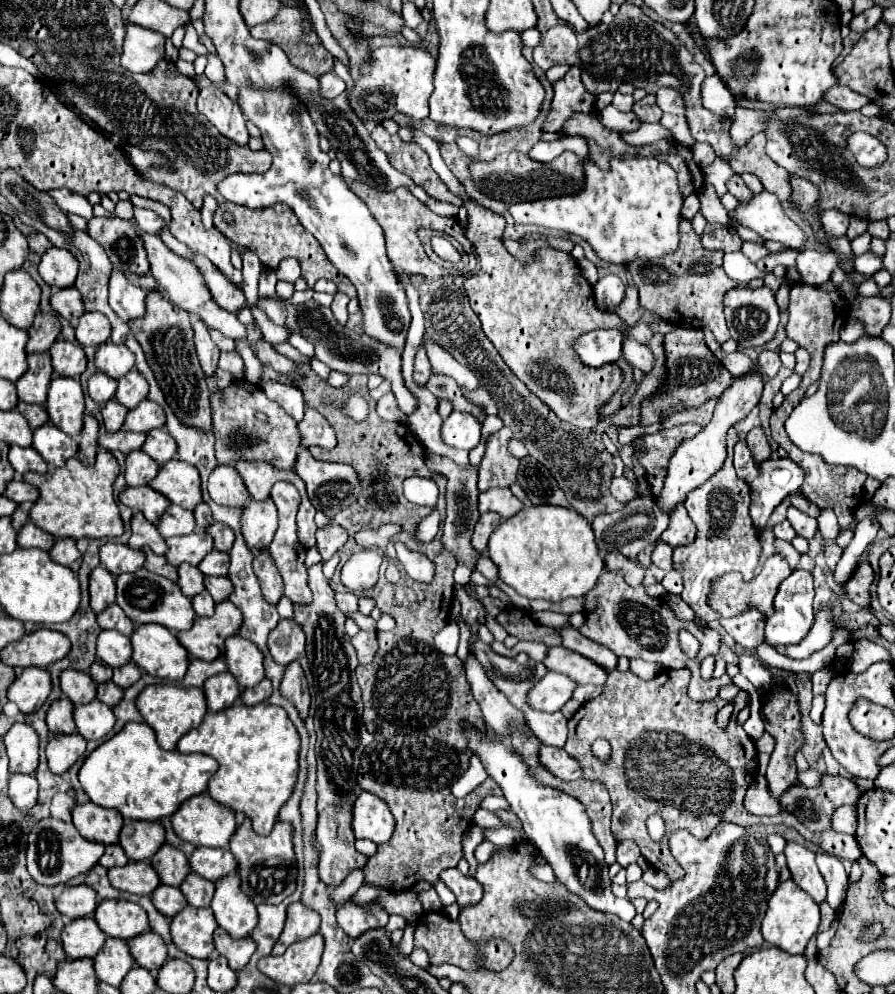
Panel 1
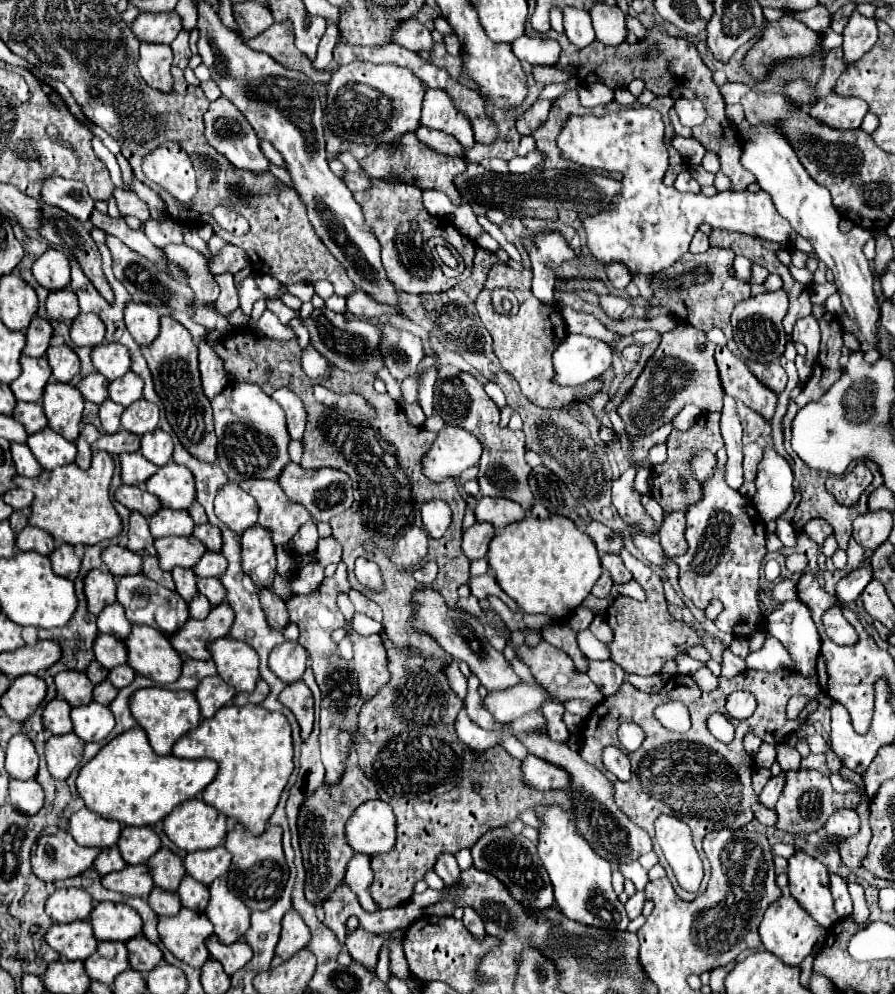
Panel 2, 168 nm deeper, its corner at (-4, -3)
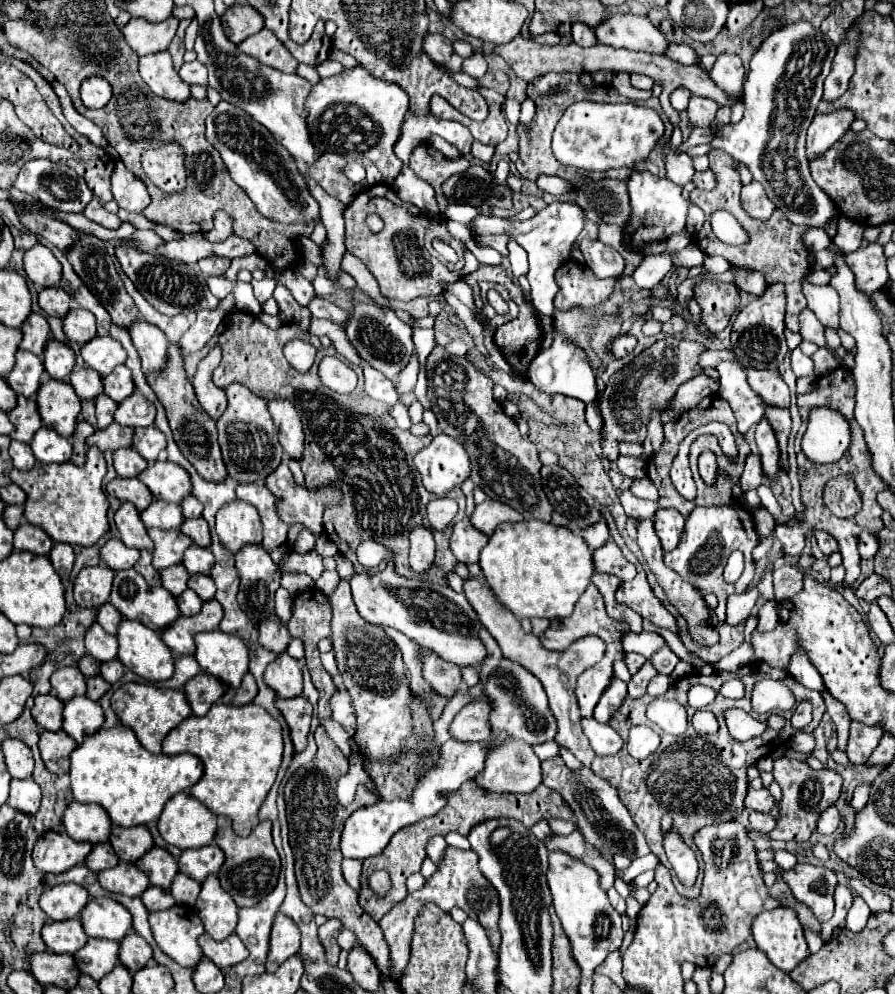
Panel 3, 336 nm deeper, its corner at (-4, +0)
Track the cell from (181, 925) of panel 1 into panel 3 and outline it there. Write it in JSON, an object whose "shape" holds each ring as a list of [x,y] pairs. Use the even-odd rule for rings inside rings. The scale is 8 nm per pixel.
{"shape":[[[173,906],[163,912],[151,912],[149,924],[157,946],[177,964],[195,968],[203,958],[197,936],[201,936],[205,930],[201,920],[191,914],[187,906]]]}

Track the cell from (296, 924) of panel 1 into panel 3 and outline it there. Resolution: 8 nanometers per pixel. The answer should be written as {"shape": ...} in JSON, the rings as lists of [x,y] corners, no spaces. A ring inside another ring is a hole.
{"shape":[[[279,912],[279,914],[275,916],[273,928],[271,928],[269,954],[267,954],[265,970],[267,970],[267,972],[275,972],[281,962],[285,962],[285,960],[291,958],[293,954],[297,954],[299,938],[301,938],[301,934],[297,932],[295,924],[293,924],[285,914]]]}

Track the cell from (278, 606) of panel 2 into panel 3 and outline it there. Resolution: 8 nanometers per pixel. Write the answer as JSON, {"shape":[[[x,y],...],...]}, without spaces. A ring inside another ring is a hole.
{"shape":[[[271,620],[269,624],[259,626],[259,646],[273,652],[283,654],[287,650],[287,644],[291,642],[291,636],[285,626],[279,624],[279,620]]]}

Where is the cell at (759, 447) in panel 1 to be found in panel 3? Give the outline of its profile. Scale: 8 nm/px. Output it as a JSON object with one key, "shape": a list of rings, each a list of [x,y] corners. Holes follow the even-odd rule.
{"shape":[[[749,454],[745,460],[745,470],[741,476],[741,490],[747,492],[751,488],[759,488],[765,482],[765,474],[761,468],[761,460],[755,454]]]}

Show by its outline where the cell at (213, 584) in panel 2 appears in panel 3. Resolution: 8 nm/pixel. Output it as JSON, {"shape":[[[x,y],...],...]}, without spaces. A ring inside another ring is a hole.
{"shape":[[[191,574],[187,586],[189,586],[201,600],[213,598],[215,588],[213,588],[213,580],[209,580],[207,574]]]}

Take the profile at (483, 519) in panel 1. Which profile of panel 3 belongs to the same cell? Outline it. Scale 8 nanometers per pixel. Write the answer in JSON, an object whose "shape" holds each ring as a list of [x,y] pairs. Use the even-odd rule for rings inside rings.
{"shape":[[[463,518],[453,526],[453,534],[449,542],[451,542],[451,552],[457,558],[457,562],[471,564],[471,562],[479,562],[479,552],[487,544],[487,540],[489,538],[483,532],[477,532],[471,526],[471,522]]]}

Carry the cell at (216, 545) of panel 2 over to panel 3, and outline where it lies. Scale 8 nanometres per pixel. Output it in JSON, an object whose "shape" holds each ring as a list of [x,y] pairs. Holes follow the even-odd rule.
{"shape":[[[193,518],[193,520],[183,520],[181,528],[179,528],[183,534],[187,534],[193,544],[201,546],[201,548],[207,548],[211,538],[209,538],[209,526],[205,524],[203,518]]]}

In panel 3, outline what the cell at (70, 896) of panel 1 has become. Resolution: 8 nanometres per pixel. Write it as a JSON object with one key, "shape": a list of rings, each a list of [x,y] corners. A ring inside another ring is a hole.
{"shape":[[[69,882],[57,884],[41,894],[39,906],[51,920],[69,920],[77,918],[81,908],[89,902],[89,894],[85,888]]]}

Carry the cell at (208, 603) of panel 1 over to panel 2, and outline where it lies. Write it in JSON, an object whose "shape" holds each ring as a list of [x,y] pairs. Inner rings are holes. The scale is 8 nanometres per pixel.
{"shape":[[[195,595],[193,599],[191,599],[191,603],[189,603],[189,613],[191,613],[191,617],[195,617],[195,619],[205,619],[207,615],[209,615],[209,611],[211,611],[211,603],[209,603],[209,599],[205,599],[205,595]]]}

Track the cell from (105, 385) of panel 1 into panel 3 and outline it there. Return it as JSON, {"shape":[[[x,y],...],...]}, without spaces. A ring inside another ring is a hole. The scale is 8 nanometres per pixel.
{"shape":[[[83,368],[83,370],[75,370],[71,374],[71,386],[75,388],[77,396],[81,400],[95,400],[103,388],[101,388],[101,376],[99,372],[91,370],[91,368]]]}

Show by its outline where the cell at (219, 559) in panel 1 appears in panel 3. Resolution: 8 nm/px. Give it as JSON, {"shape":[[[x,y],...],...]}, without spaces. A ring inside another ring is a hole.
{"shape":[[[189,546],[183,554],[183,566],[189,574],[209,574],[209,568],[213,568],[213,554],[209,548]]]}

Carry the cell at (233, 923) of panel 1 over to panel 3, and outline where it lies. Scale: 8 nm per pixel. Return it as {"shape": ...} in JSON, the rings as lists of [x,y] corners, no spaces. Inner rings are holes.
{"shape":[[[207,876],[207,880],[201,884],[199,898],[195,902],[197,916],[201,918],[205,932],[213,940],[225,940],[229,934],[233,934],[237,926],[237,904],[233,904],[233,898],[219,886],[217,876]]]}

